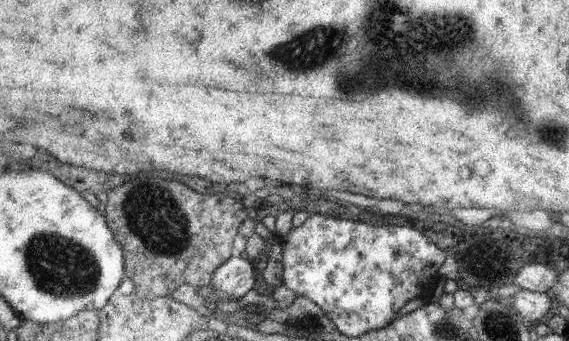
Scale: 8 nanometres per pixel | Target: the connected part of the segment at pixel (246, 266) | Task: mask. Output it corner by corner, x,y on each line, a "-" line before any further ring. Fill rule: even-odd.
240,254
215,271
211,285
213,289
223,291
227,297
239,300
257,285
257,272
257,263

